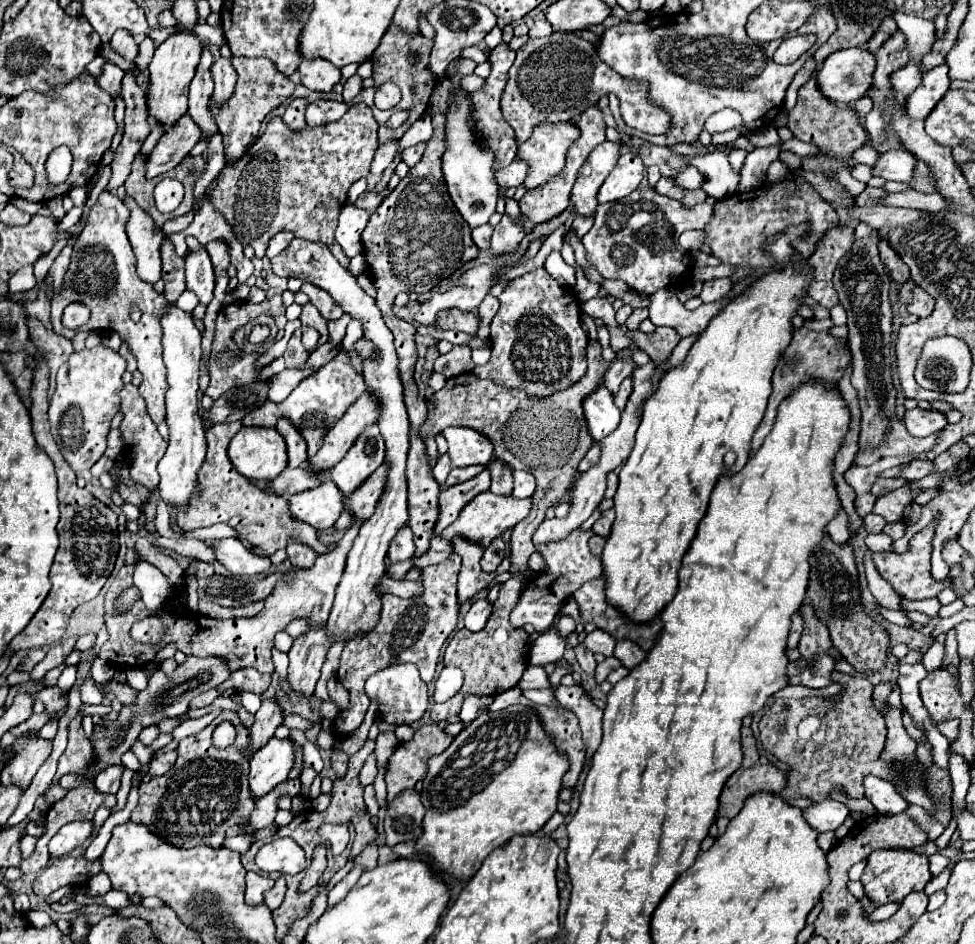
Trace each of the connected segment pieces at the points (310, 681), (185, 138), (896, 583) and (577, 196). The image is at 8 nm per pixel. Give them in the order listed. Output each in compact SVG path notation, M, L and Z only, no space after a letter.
M309 627L305 637L299 637L289 651L289 675L287 683L291 691L311 697L315 683L319 681L319 671L325 661L325 653L331 647L331 641L325 635L325 627Z
M183 115L175 127L165 131L165 135L151 151L147 159L147 179L153 179L175 169L185 159L185 155L195 147L199 137L201 131L197 123L189 115Z
M935 523L921 529L917 535L913 535L913 539L909 541L908 552L903 554L897 554L894 552L878 552L873 554L873 559L876 568L881 576L891 583L893 589L899 593L900 596L909 600L923 600L925 597L937 597L939 591L943 589L951 589L951 581L949 577L943 579L943 581L935 581L931 575L929 575L929 557L931 557L931 541L933 541L933 535L935 535Z
M605 141L591 151L571 191L571 205L577 217L591 217L597 207L597 191L619 159L621 143Z

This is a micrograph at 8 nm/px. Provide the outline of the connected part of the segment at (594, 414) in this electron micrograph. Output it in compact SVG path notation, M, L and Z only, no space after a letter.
M603 385L583 401L583 409L585 409L589 433L595 441L601 441L619 425L621 411L615 407L613 395Z

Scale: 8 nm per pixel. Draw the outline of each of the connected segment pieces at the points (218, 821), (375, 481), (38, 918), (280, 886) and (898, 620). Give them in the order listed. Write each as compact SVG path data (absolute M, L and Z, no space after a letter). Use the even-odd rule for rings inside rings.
M223 711L209 727L187 737L179 745L177 761L169 773L139 785L139 803L131 813L131 821L147 825L159 839L175 847L191 849L209 843L217 849L225 839L227 827L245 823L255 809L247 783L249 759L241 755L241 749L247 747L247 743L249 731L243 727L239 717L231 711ZM221 721L233 723L237 731L235 743L227 749L217 749L211 741L213 731Z
M381 465L371 473L369 479L363 481L363 487L357 487L357 491L347 495L345 509L351 511L353 519L367 519L373 515L375 505L385 489L385 477L387 477L387 467Z
M30 911L26 914L29 923L35 927L44 927L52 922L51 917L44 911Z
M277 881L275 887L263 895L265 905L267 905L271 911L273 911L275 907L279 907L279 903L283 901L283 897L285 897L285 889L287 889L287 885L285 885L283 881Z
M879 607L877 611L879 611L879 615L881 615L883 619L887 619L889 623L903 625L903 627L909 627L909 625L913 625L913 623L907 619L907 615L905 615L903 611L889 611L889 609L885 609L885 607Z

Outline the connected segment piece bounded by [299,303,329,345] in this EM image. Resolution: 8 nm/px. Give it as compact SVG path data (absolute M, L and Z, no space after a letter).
M305 303L301 309L303 309L303 311L301 311L301 315L299 315L301 323L303 323L303 325L307 325L307 327L317 329L317 331L321 333L319 345L321 345L321 343L325 343L325 341L329 339L329 337L327 337L327 319L323 319L323 317L321 317L321 313L319 313L311 303Z

